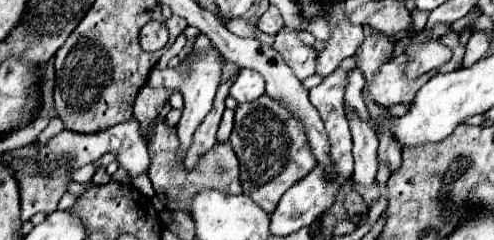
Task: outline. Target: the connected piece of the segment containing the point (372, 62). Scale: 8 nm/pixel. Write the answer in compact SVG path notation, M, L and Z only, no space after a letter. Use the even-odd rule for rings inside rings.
M375 36L365 38L365 42L359 46L355 56L359 58L357 66L363 70L365 80L369 80L381 64L391 60L391 56L393 56L393 42L389 42L387 38L375 38Z

